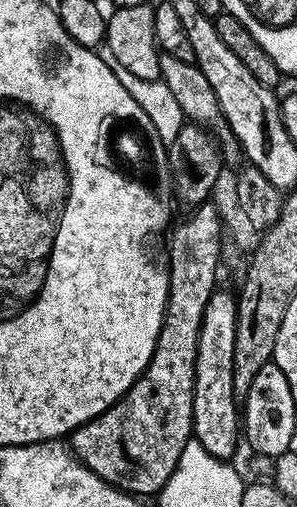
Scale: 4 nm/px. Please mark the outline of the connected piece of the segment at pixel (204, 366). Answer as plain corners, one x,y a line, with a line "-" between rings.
214,290
201,318
197,342
197,364
193,382
193,435
211,457
232,460
239,439
239,400
233,396
233,362
235,361
235,317
237,295

